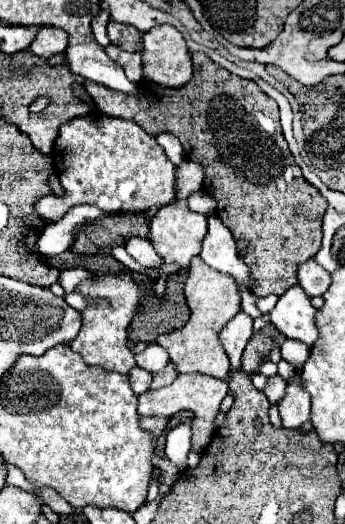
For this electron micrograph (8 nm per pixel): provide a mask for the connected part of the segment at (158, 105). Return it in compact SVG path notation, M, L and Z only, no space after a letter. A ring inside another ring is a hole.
M194 53L192 63L192 81L180 89L164 89L148 81L140 81L138 97L110 91L108 87L102 87L92 81L84 81L84 89L102 113L134 121L150 135L172 133L180 139L186 159L196 161L204 169L202 191L216 199L216 215L222 219L222 223L232 231L236 239L238 255L250 269L250 291L258 297L266 297L270 293L280 297L286 289L298 283L296 265L312 259L318 253L322 241L322 215L328 203L320 195L320 191L316 191L316 187L306 183L306 179L302 177L300 167L296 165L288 149L288 143L282 135L278 105L266 93L262 93L254 81L230 73L204 53Z

